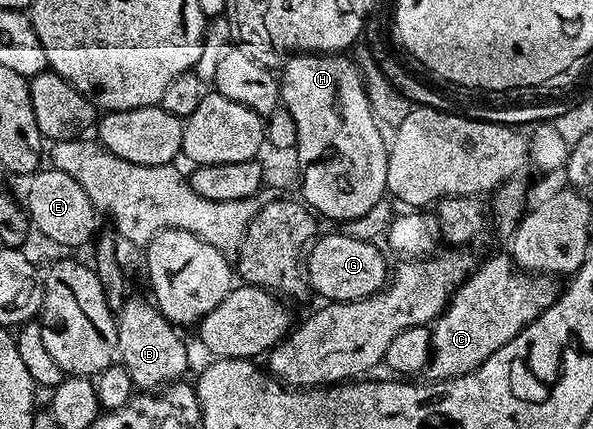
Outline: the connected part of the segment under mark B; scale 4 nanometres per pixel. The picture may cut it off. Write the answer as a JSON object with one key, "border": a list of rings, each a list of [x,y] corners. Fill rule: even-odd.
{"border":[[[129,297],[117,314],[118,358],[139,389],[162,389],[184,378],[187,371],[187,347],[174,323],[168,321],[154,302]]]}

